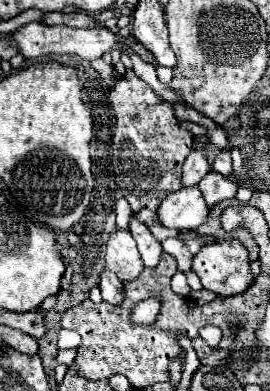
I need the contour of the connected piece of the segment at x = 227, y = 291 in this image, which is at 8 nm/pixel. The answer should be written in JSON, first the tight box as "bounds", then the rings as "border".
{"bounds":[191,237,253,297],"border":[[[233,237],[203,245],[199,249],[199,253],[193,257],[191,269],[197,273],[197,277],[201,279],[201,285],[207,291],[213,291],[213,293],[217,293],[221,297],[239,295],[253,283],[253,277],[251,277],[251,271],[249,271],[247,249],[245,249],[245,245],[239,239],[233,239]]]}

